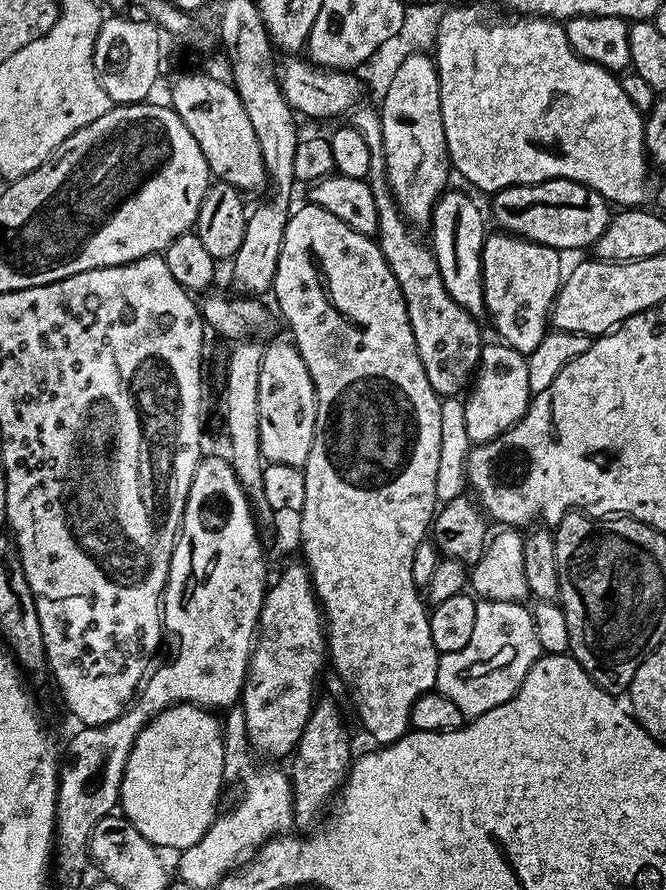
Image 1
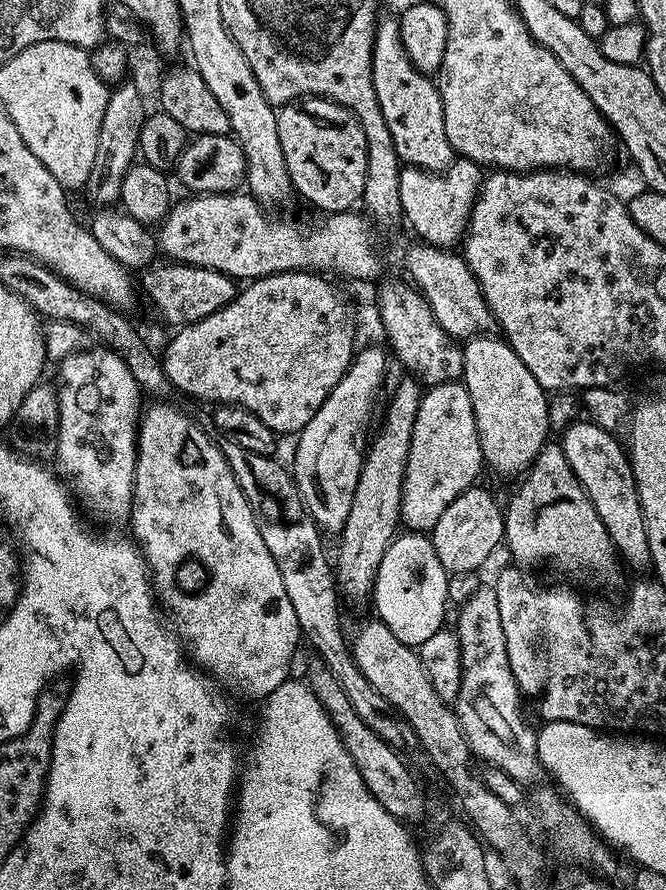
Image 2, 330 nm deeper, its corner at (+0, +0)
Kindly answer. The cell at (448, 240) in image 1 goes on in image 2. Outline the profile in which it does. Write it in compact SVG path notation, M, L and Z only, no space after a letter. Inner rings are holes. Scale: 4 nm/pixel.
M381 15L377 19L372 47L372 77L378 106L382 106L382 118L386 118L386 126L390 126L390 138L394 138L394 150L398 150L401 161L413 168L435 173L450 167L454 153L450 138L446 138L439 87L431 75L419 72L410 62L402 46L400 21L395 15Z

